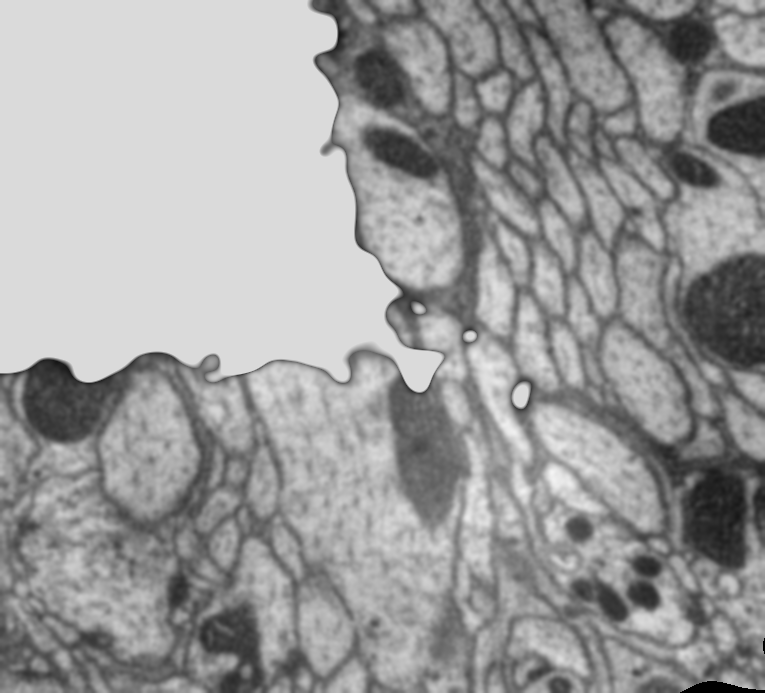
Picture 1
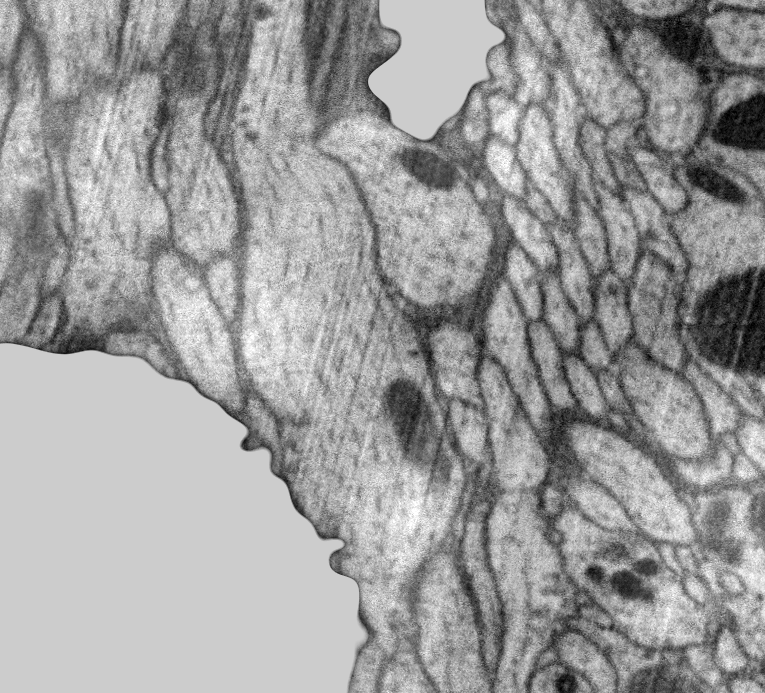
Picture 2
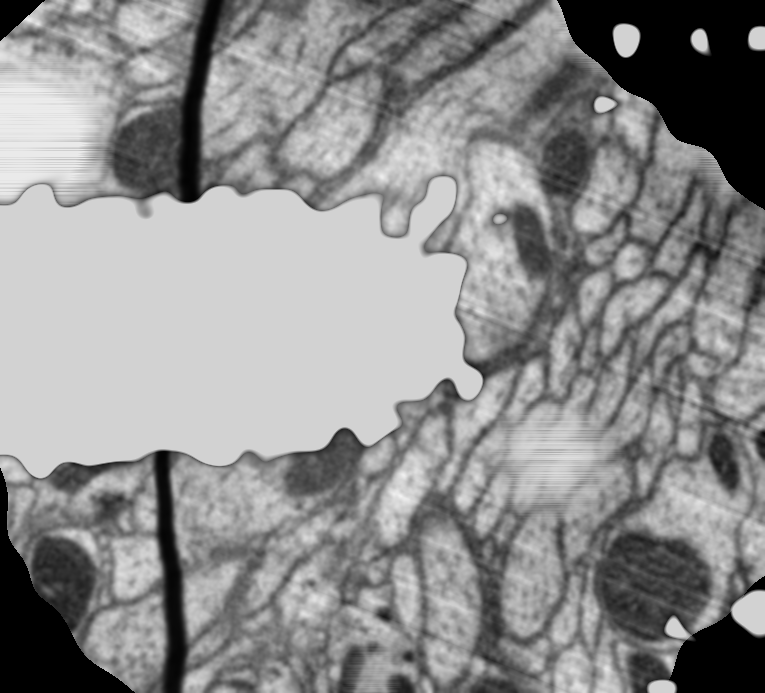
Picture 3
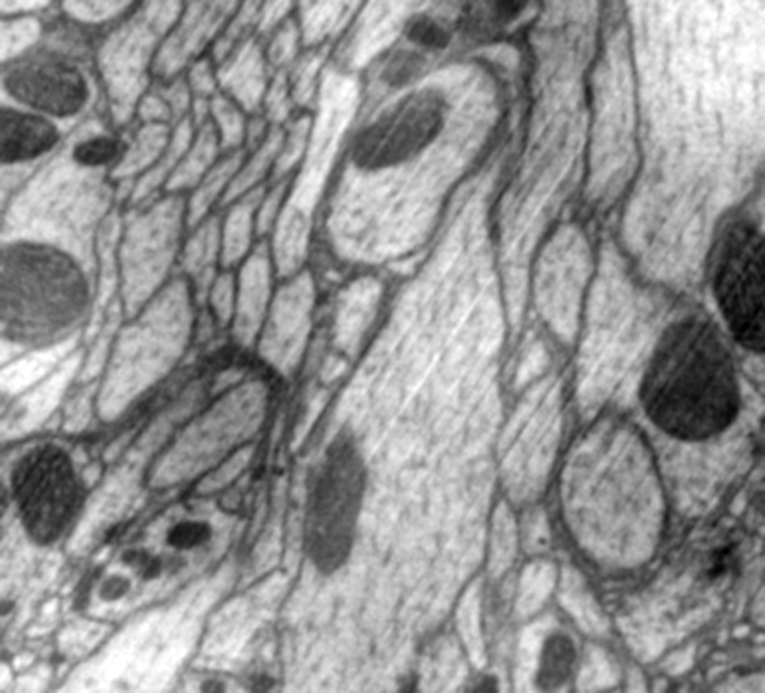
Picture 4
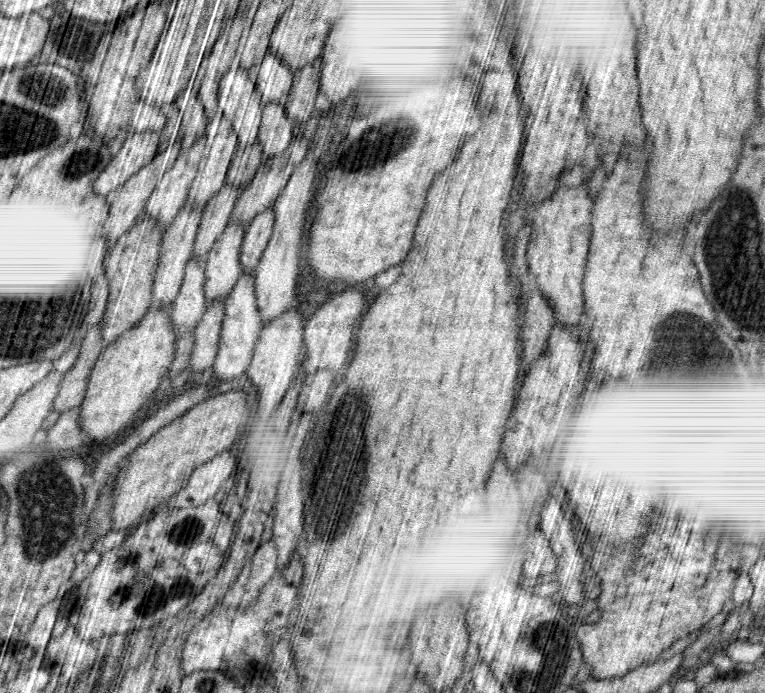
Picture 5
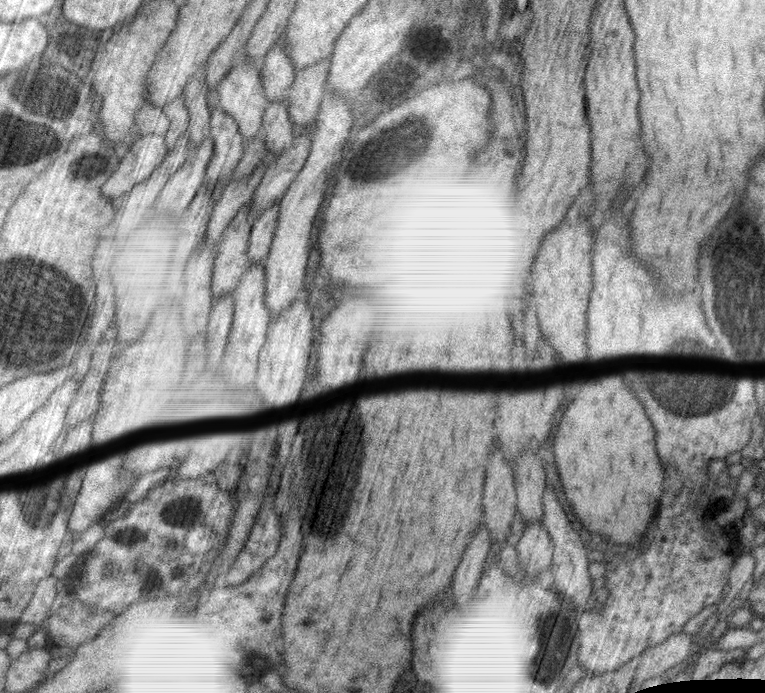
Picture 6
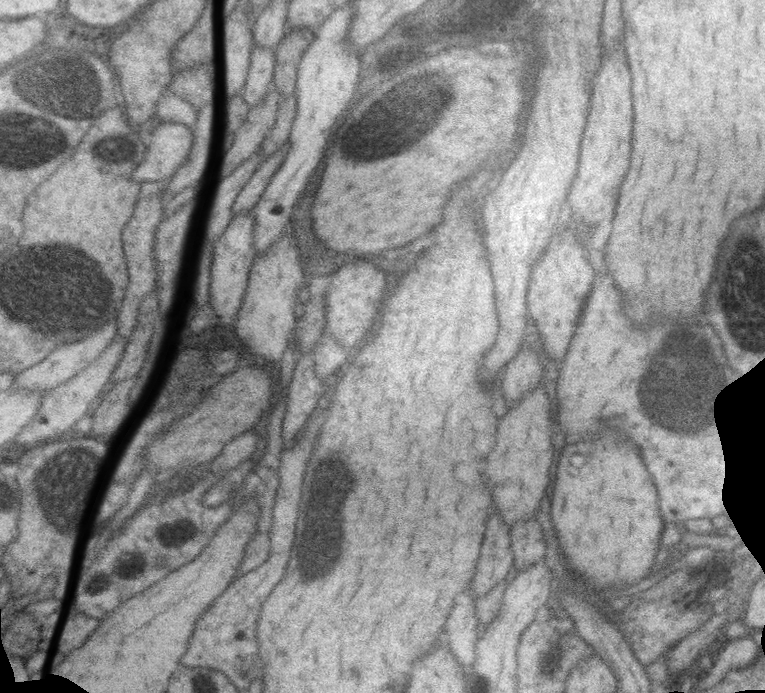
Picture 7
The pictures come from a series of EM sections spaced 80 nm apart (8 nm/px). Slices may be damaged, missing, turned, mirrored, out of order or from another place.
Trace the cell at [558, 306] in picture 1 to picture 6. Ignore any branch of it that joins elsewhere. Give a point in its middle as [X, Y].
[232, 253]

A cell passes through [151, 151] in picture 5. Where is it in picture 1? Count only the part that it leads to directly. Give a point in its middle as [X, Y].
[632, 153]

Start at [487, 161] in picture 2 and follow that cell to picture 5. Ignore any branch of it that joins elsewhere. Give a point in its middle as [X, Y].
[275, 131]

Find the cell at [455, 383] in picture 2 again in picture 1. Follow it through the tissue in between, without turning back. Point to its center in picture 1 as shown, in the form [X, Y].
[442, 337]

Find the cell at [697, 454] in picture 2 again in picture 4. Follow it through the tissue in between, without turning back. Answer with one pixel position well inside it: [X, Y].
[147, 349]

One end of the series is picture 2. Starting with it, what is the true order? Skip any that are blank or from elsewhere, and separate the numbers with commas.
2, 3, 1, 5, 6, 4, 7

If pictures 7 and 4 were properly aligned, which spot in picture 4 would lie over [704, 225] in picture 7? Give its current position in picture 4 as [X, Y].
[707, 226]

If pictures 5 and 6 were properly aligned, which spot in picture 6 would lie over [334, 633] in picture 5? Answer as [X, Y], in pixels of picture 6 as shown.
[332, 623]

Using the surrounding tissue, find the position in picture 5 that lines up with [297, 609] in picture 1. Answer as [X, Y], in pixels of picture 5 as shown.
[467, 609]

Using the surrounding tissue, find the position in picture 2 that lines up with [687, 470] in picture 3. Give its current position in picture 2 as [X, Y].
[687, 211]

